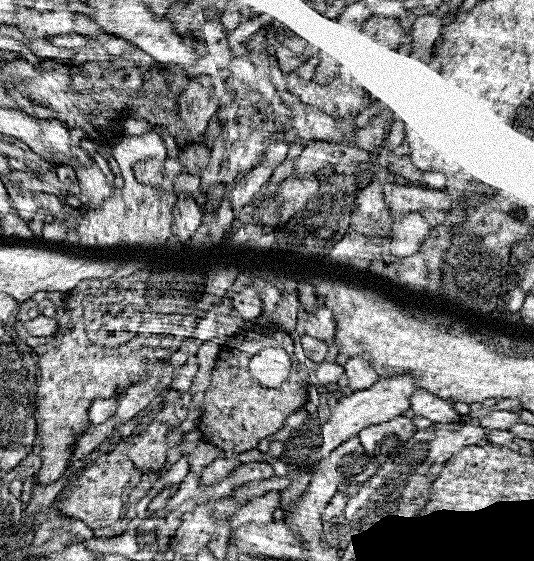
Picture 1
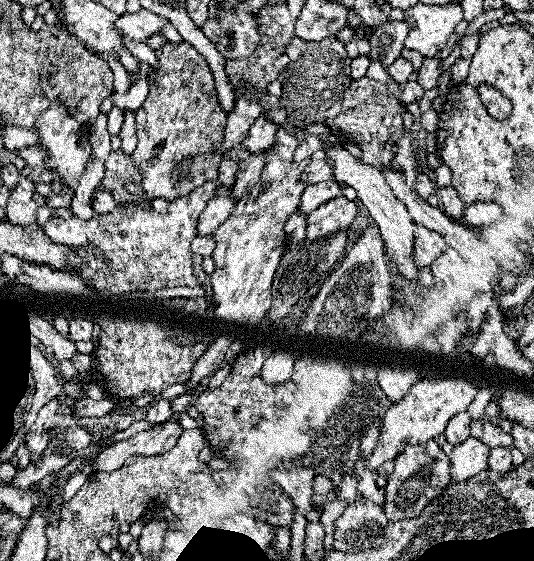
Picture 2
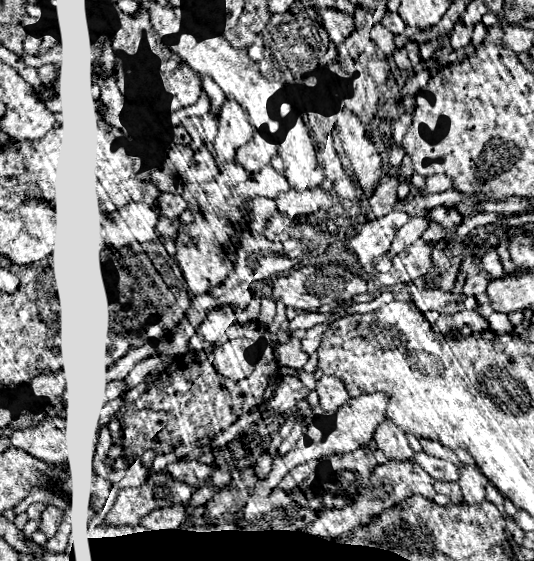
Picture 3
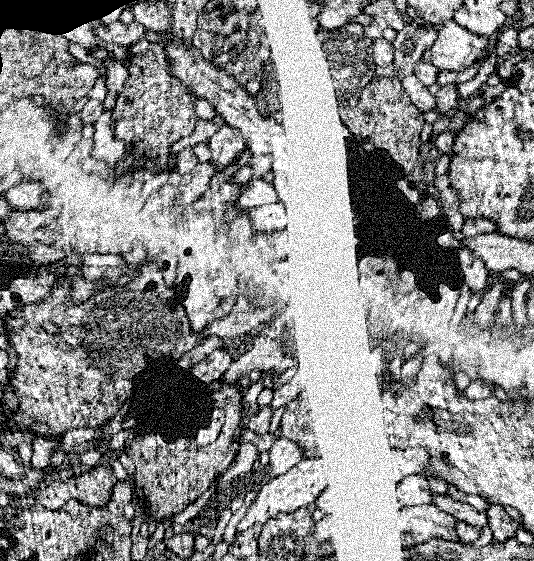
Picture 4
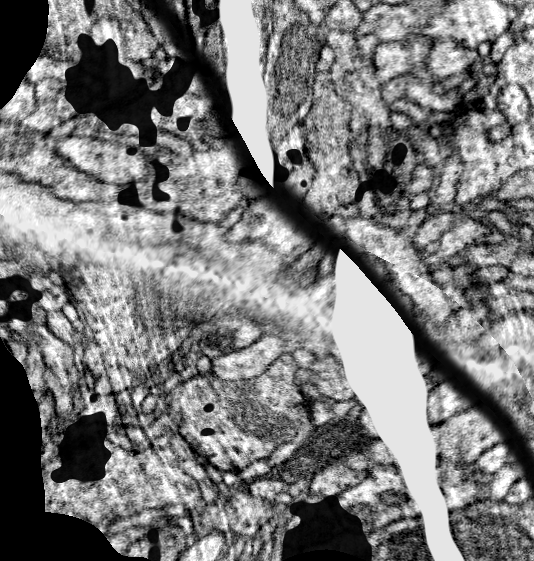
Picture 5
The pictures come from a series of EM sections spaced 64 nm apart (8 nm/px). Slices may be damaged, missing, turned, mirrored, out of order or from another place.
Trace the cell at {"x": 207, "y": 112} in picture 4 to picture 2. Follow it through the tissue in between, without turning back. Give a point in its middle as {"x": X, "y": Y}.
{"x": 167, "y": 0}

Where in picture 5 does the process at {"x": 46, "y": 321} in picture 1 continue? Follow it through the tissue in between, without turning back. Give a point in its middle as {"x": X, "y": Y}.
{"x": 62, "y": 329}

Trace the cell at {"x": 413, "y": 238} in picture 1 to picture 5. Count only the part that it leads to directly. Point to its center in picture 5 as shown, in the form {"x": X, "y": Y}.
{"x": 460, "y": 238}

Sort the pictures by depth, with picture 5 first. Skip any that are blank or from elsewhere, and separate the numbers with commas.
5, 2, 4, 3, 1

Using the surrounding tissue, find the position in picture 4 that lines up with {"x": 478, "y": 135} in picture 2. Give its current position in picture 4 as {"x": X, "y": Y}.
{"x": 499, "y": 157}

